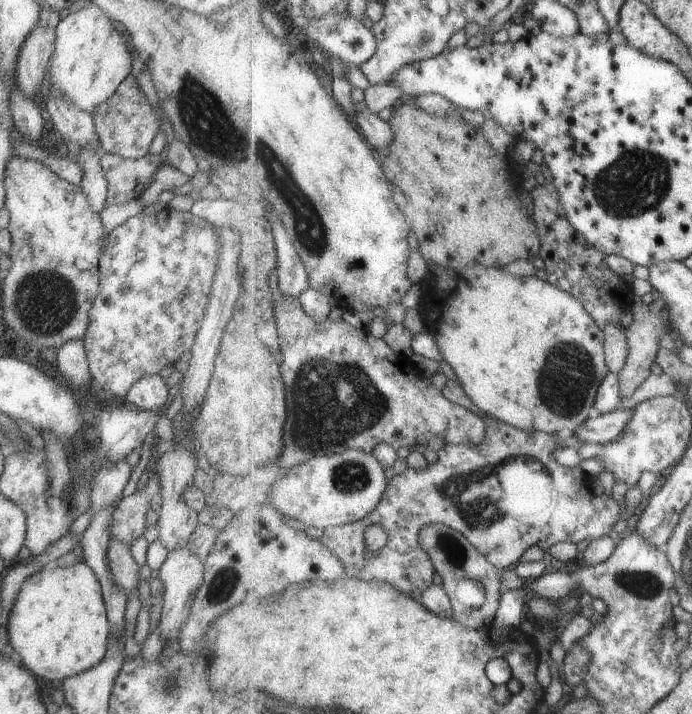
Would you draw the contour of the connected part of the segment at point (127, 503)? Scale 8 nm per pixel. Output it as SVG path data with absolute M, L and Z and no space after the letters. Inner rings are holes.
M154 471L141 490L135 490L130 496L120 499L111 512L109 540L115 538L131 546L133 540L141 537L146 527L146 513L150 509L151 499L158 492L159 478Z

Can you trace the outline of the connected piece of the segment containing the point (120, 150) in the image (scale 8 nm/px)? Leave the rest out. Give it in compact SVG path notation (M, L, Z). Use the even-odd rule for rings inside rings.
M127 74L105 102L95 106L91 114L99 140L101 153L116 154L120 158L137 159L148 154L147 149L159 128L158 114L144 99L137 78Z

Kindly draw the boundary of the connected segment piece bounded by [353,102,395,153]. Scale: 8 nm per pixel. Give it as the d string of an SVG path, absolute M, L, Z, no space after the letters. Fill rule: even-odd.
M364 102L357 103L357 114L353 120L376 152L390 150L395 134L389 121L385 122L377 112L369 110Z

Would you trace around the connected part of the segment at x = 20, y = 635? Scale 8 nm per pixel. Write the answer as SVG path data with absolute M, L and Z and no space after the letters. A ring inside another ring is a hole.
M79 562L69 568L45 565L39 572L27 576L17 592L13 607L7 618L7 639L16 659L24 665L36 679L46 681L64 680L96 666L107 650L109 624L99 582L95 574Z

